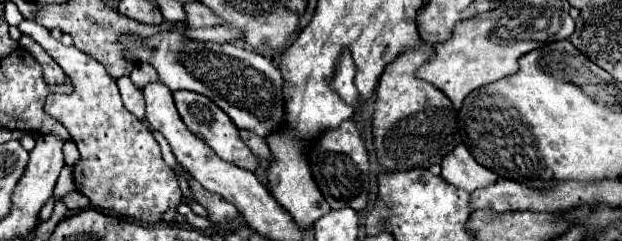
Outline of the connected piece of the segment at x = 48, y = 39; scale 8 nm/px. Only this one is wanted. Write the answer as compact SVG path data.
M23 18L17 28L41 44L71 78L75 88L73 94L49 94L45 100L45 112L67 128L79 148L81 160L73 166L75 188L87 196L91 204L141 222L159 222L167 210L175 210L183 198L177 174L163 162L159 144L145 124L123 106L119 88L105 72L105 66L75 46L61 44L47 28L33 20Z

